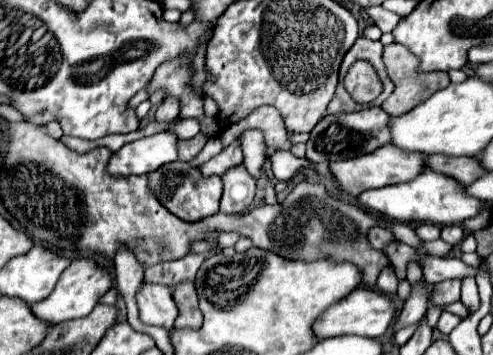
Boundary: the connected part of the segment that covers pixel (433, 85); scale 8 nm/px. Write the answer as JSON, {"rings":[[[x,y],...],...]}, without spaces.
{"rings":[[[392,43],[388,47],[384,47],[384,55],[382,55],[384,63],[386,63],[386,69],[388,69],[388,75],[390,79],[394,81],[396,89],[394,93],[382,103],[382,107],[392,115],[392,117],[400,117],[404,113],[408,113],[410,109],[414,109],[416,105],[424,103],[432,93],[436,93],[438,89],[444,89],[450,79],[448,79],[448,73],[420,73],[418,65],[420,65],[420,59],[410,53],[408,49],[404,49],[404,45],[398,45],[398,43]]]}

